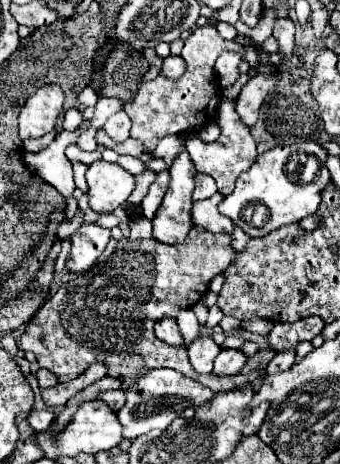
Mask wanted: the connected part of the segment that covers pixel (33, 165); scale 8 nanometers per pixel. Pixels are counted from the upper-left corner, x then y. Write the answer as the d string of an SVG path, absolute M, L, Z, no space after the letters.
M85 122L81 128L77 130L61 130L55 140L43 148L41 152L23 152L23 160L27 164L27 168L41 176L47 184L55 186L59 190L59 194L63 196L63 200L67 200L73 190L75 190L75 182L73 182L73 170L71 170L71 162L65 156L65 148L69 144L75 144L79 134L89 126L89 122Z

